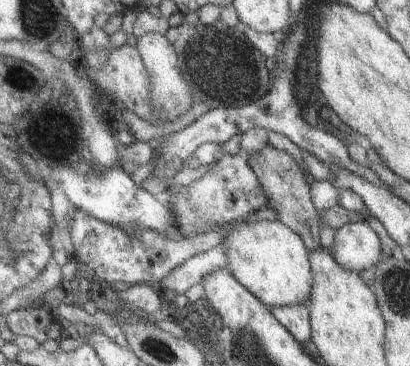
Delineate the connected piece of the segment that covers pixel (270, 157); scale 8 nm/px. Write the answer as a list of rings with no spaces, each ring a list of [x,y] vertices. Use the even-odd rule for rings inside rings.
[[[265,144],[259,154],[248,157],[249,166],[259,178],[259,184],[263,186],[263,194],[267,194],[267,204],[273,208],[277,221],[283,222],[287,228],[294,230],[307,250],[317,250],[320,246],[319,229],[320,214],[313,205],[310,196],[309,185],[306,176],[301,172],[293,156],[284,150],[273,147],[271,144]]]

